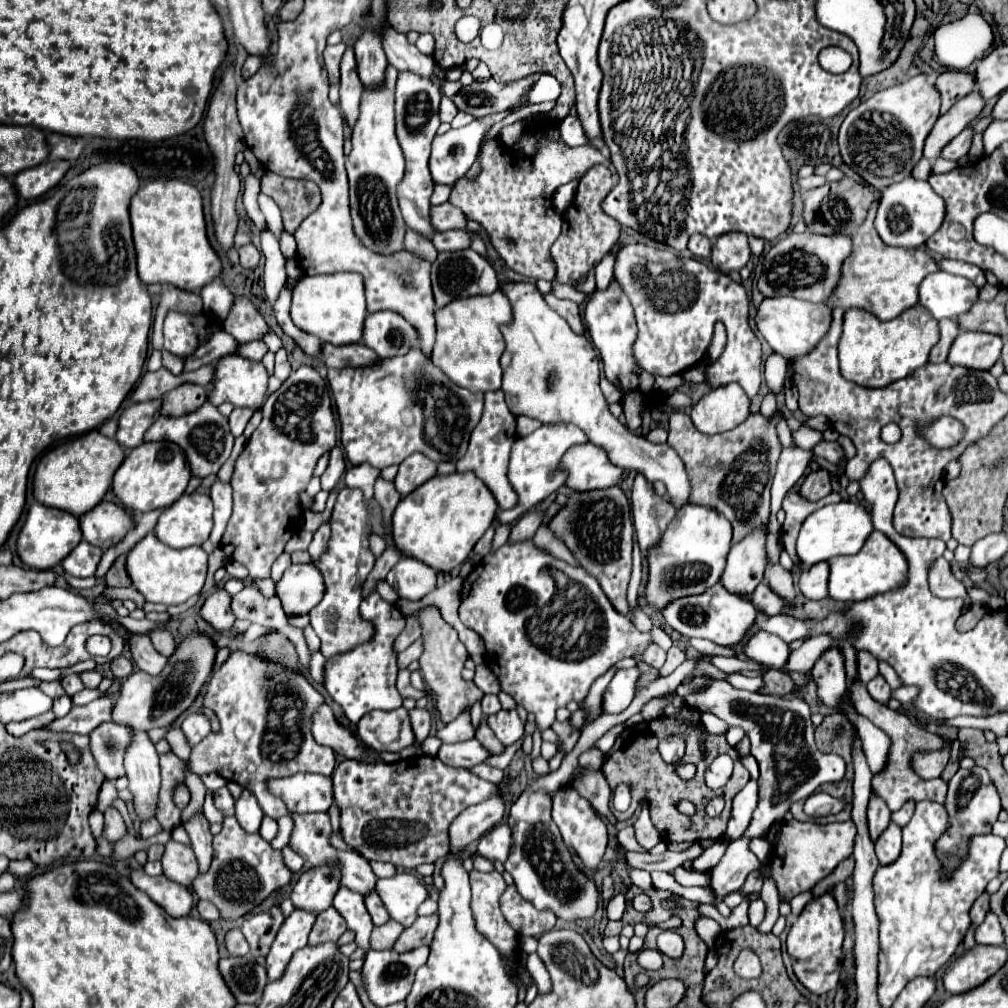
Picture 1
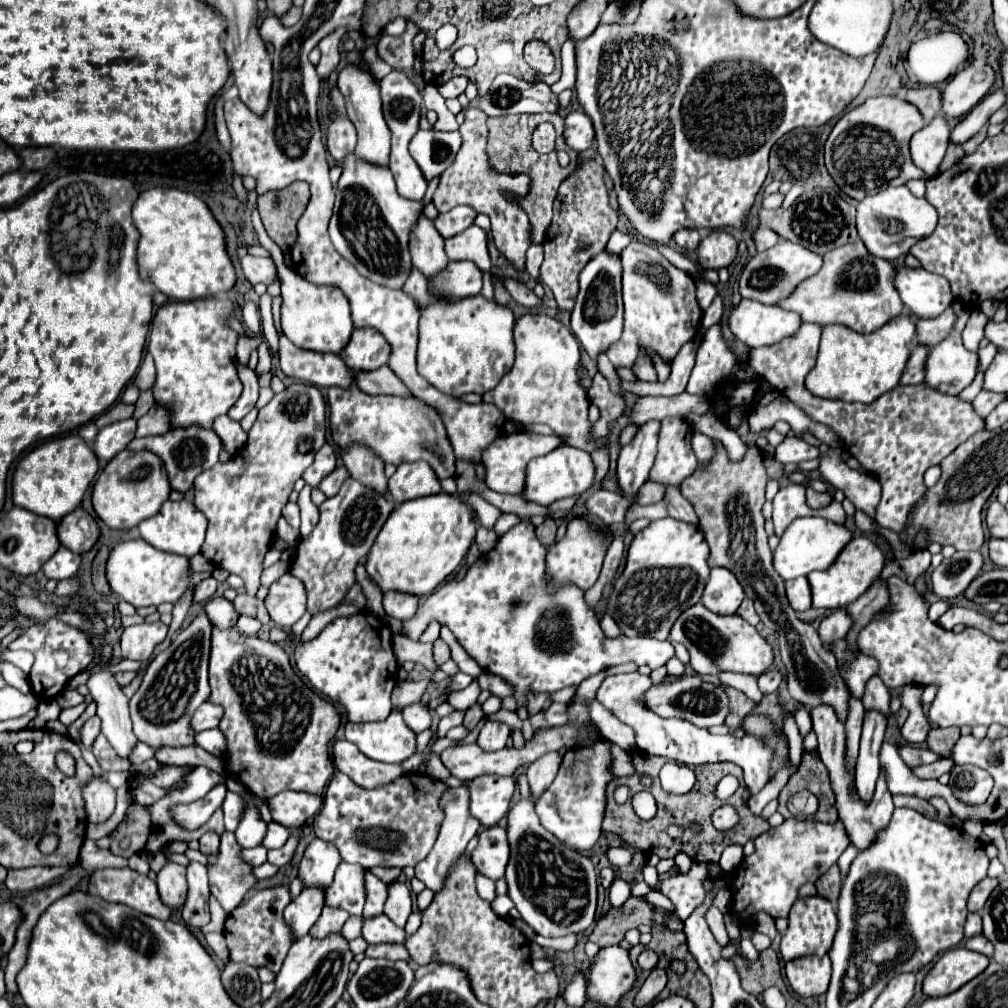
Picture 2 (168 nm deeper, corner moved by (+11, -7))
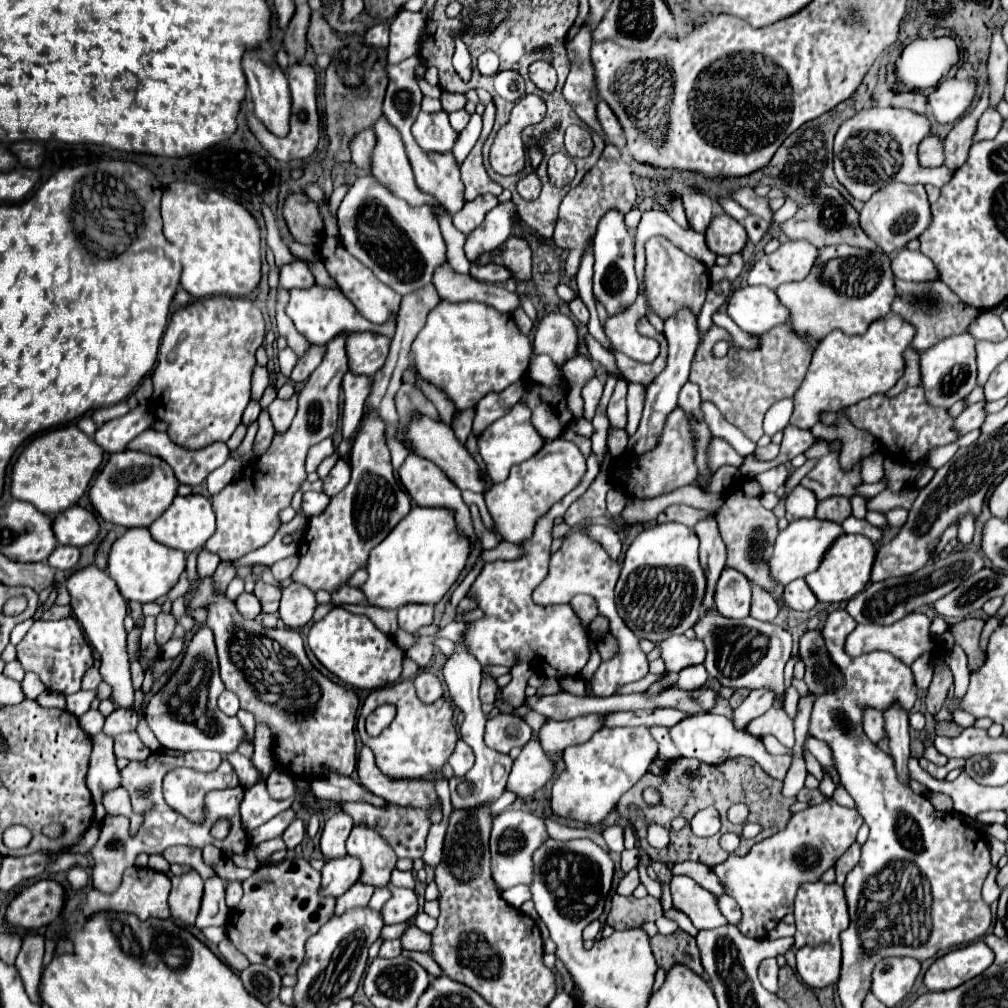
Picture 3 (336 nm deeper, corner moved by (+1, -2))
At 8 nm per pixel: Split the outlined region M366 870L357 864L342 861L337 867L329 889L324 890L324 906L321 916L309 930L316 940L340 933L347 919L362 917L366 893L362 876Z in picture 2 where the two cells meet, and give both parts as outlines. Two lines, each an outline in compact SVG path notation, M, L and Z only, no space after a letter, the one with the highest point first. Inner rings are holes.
M342 861L329 889L324 890L324 906L345 910L350 918L362 917L366 893L362 876L366 870Z
M323 906L321 916L309 930L309 936L321 940L333 933L340 933L349 918L350 915L345 910Z

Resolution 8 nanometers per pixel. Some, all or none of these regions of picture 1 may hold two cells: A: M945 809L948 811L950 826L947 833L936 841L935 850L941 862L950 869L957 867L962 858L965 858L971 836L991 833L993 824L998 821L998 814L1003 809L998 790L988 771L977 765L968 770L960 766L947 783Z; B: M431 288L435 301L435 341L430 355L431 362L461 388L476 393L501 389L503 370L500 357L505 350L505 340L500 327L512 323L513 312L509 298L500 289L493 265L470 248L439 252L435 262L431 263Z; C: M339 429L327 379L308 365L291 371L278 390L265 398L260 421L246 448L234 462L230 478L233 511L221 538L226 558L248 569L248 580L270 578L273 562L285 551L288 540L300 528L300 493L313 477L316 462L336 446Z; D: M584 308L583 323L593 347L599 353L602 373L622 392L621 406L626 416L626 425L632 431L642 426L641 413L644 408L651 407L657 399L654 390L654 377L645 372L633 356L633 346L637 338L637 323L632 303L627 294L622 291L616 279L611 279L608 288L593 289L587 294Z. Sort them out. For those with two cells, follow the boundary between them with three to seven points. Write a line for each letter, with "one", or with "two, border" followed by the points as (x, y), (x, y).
A: one
B: two, border (499, 289), (492, 293), (456, 297), (441, 307), (435, 307)
C: one
D: one

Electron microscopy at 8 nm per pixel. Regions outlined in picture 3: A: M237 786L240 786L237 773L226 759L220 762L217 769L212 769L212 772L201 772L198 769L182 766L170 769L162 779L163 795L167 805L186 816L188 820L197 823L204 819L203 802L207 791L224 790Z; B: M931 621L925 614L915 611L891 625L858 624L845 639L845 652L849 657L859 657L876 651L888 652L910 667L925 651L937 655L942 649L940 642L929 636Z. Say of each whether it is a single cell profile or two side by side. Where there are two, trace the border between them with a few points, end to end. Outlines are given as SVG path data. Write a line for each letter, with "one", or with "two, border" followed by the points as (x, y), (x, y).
A: one
B: one

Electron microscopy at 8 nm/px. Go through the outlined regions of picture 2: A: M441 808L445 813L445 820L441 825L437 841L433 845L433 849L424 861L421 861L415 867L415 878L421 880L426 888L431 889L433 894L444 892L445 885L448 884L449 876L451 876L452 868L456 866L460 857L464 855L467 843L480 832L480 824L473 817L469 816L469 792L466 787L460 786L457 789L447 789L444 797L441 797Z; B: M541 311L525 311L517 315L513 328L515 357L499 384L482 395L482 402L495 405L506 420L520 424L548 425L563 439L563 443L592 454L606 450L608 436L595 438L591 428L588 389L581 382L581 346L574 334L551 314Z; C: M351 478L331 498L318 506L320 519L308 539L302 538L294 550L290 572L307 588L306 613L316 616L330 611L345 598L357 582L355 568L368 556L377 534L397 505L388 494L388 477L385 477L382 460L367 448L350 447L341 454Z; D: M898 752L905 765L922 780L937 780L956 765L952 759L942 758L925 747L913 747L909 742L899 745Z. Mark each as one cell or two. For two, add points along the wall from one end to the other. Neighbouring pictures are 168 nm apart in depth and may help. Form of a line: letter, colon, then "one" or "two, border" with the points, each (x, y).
A: one
B: one
C: two, border (351, 478), (370, 488), (388, 497)
D: two, border (942, 758), (927, 763), (912, 768)

